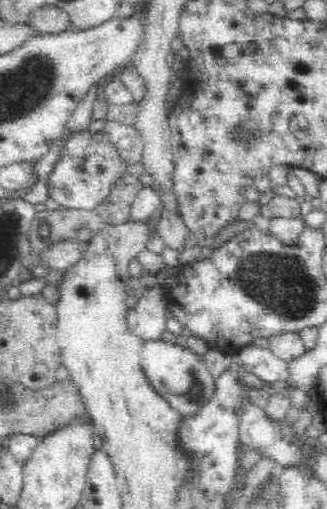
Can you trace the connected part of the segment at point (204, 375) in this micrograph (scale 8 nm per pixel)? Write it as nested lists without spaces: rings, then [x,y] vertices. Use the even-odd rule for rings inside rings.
[[[162,338],[144,341],[139,352],[139,366],[154,392],[180,415],[195,413],[214,394],[214,379],[204,361],[186,346],[172,345]]]

